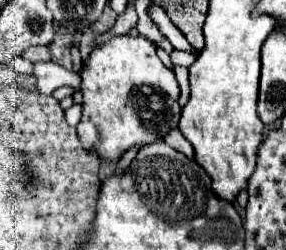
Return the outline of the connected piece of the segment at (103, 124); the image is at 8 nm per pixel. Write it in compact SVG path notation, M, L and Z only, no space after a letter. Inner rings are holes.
M141 34L111 36L105 44L93 46L81 72L81 92L83 118L77 124L77 134L87 150L95 148L107 160L121 158L135 144L161 142L181 118L175 74L159 60L157 46ZM141 86L149 86L155 92L137 92Z

